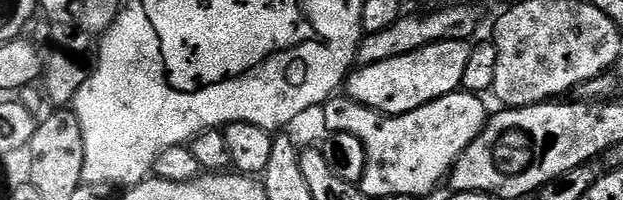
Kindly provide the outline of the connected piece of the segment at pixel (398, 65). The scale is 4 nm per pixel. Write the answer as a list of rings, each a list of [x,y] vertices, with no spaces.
[[[438,41],[434,45],[425,45],[408,55],[400,55],[396,59],[384,59],[384,63],[372,63],[355,68],[344,82],[345,92],[353,101],[358,101],[378,113],[386,113],[390,117],[404,115],[408,111],[416,111],[436,99],[462,89],[464,71],[468,68],[471,46],[466,41]]]

